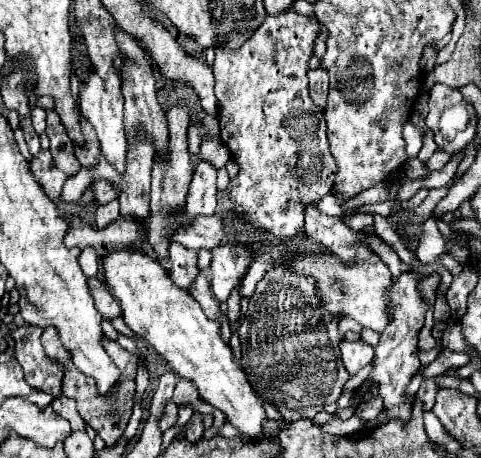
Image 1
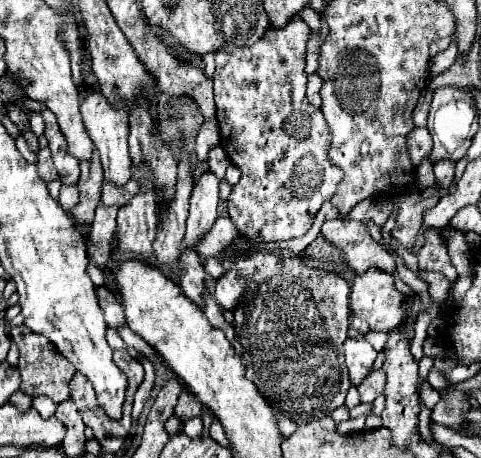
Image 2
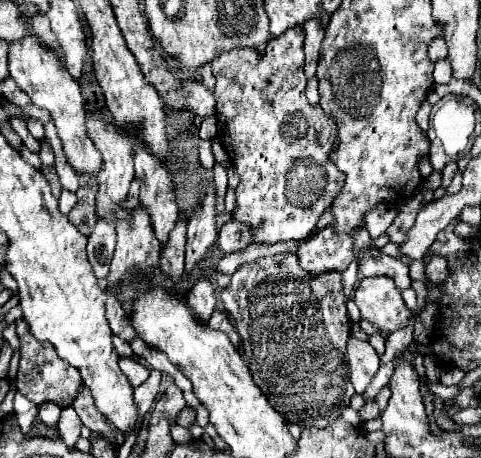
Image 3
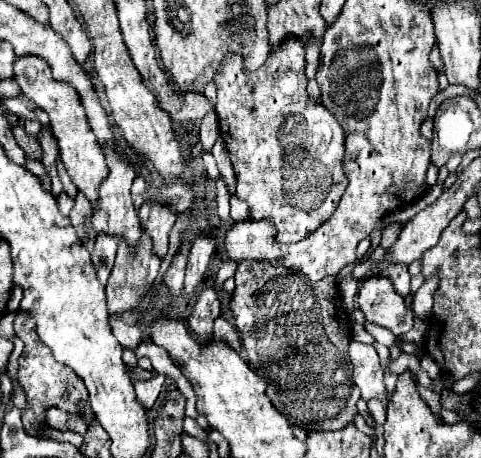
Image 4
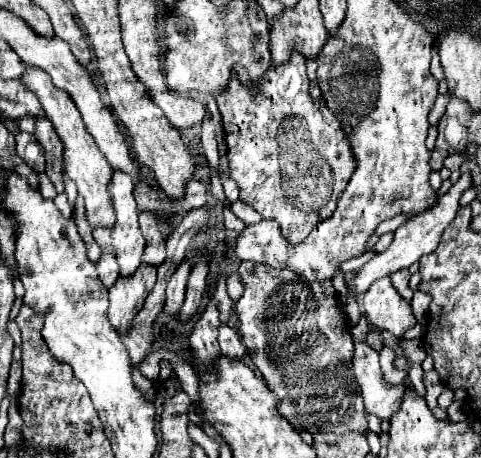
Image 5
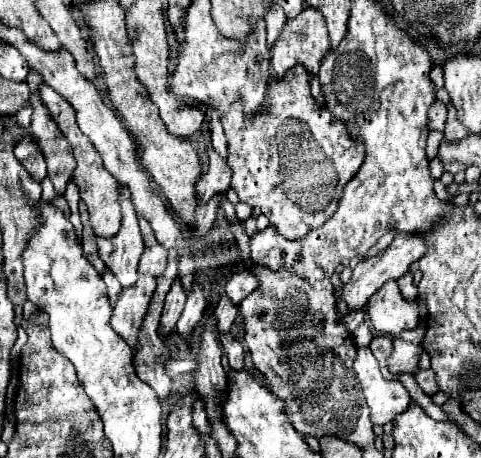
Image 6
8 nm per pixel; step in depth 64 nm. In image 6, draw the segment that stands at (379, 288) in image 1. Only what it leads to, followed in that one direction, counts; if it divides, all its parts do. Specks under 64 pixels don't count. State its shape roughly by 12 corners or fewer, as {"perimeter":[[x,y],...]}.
{"perimeter":[[396,282],[368,302],[376,332],[398,336],[422,322]]}

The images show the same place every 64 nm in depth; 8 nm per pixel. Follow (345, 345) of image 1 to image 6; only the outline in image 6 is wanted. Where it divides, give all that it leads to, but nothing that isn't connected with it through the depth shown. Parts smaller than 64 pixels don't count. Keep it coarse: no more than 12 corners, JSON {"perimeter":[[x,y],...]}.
{"perimeter":[[358,348],[354,370],[384,426],[412,402],[400,382],[382,376],[370,348]]}

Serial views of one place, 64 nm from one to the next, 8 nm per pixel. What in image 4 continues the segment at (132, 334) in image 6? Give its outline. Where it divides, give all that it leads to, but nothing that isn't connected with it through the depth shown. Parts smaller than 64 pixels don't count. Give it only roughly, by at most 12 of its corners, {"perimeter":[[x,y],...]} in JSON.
{"perimeter":[[142,232],[136,252],[118,242],[106,284],[108,314],[132,312],[160,262]]}

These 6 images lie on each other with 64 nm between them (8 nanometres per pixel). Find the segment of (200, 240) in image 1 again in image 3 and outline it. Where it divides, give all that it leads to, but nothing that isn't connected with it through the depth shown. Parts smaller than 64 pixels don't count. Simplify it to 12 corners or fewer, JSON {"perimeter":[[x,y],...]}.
{"perimeter":[[232,220],[222,226],[214,246],[224,254],[254,244],[248,224]]}

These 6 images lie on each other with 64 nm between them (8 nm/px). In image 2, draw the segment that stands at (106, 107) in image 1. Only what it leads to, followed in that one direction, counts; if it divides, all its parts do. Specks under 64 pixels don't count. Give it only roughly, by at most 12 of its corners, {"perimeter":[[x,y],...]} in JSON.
{"perimeter":[[100,92],[80,104],[104,180],[132,178],[128,112]]}

